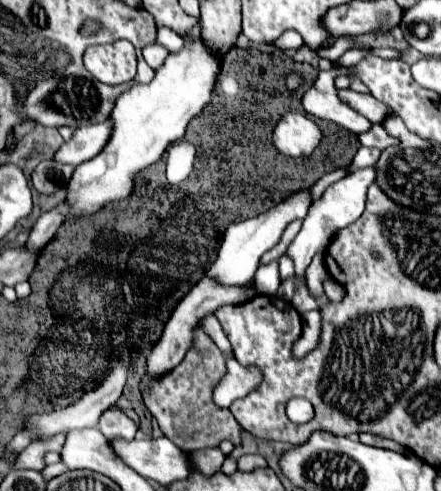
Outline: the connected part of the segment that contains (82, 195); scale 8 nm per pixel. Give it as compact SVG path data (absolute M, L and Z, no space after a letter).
M185 35L183 39L185 45L165 59L165 63L155 71L151 83L135 83L117 99L111 113L115 127L109 143L97 157L77 167L73 179L69 181L69 217L91 215L93 211L105 207L105 203L129 197L139 171L157 163L169 145L181 141L189 121L201 115L201 111L209 105L223 57L207 49L201 35Z

